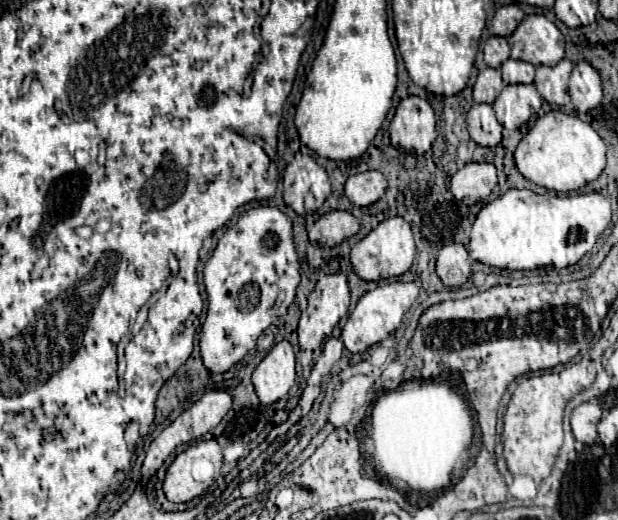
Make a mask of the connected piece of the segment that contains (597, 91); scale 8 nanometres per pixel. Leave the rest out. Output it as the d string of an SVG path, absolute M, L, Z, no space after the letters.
M582 61L574 67L570 77L570 97L578 113L586 113L600 105L602 101L602 79L598 71Z

